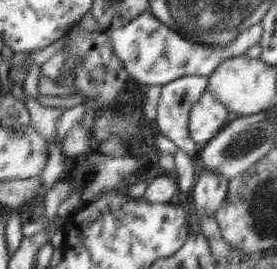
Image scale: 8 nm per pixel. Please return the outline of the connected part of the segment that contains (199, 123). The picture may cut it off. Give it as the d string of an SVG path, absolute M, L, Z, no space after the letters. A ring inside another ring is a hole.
M204 92L189 114L190 138L200 146L204 145L227 125L230 111L210 92Z

